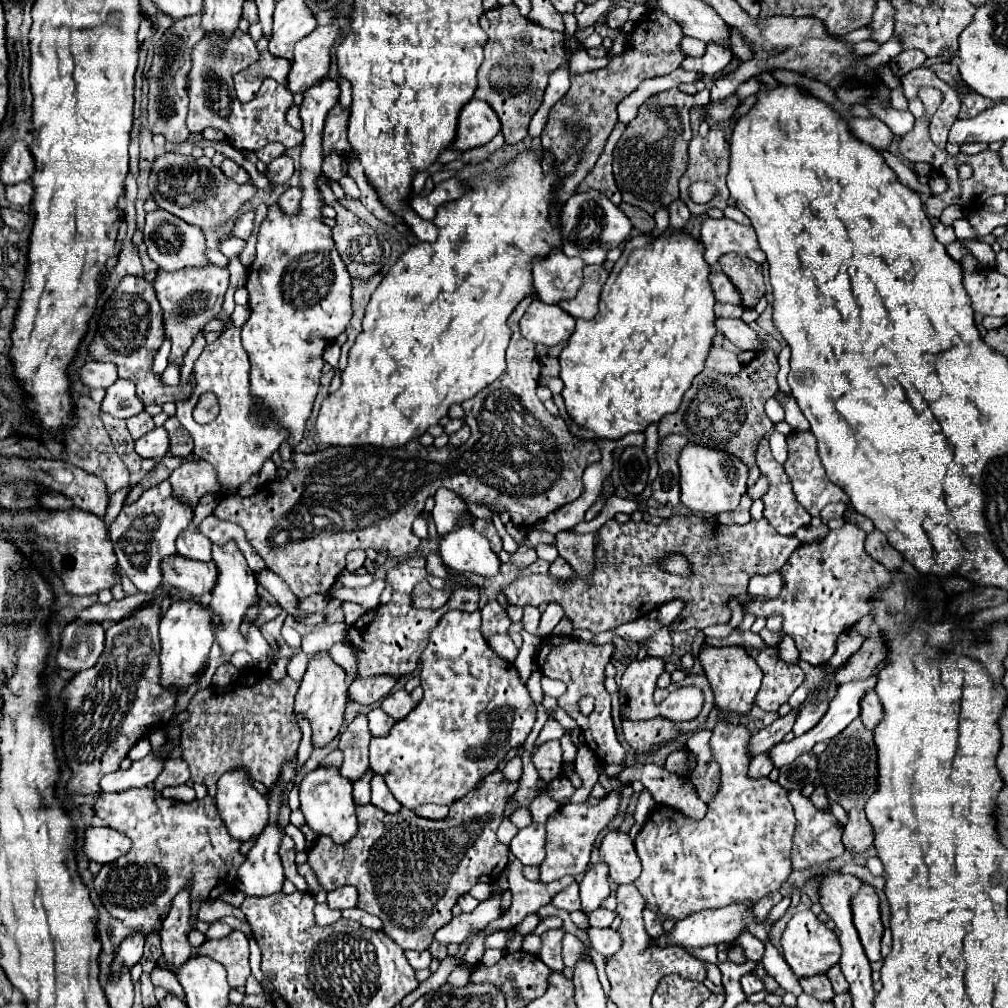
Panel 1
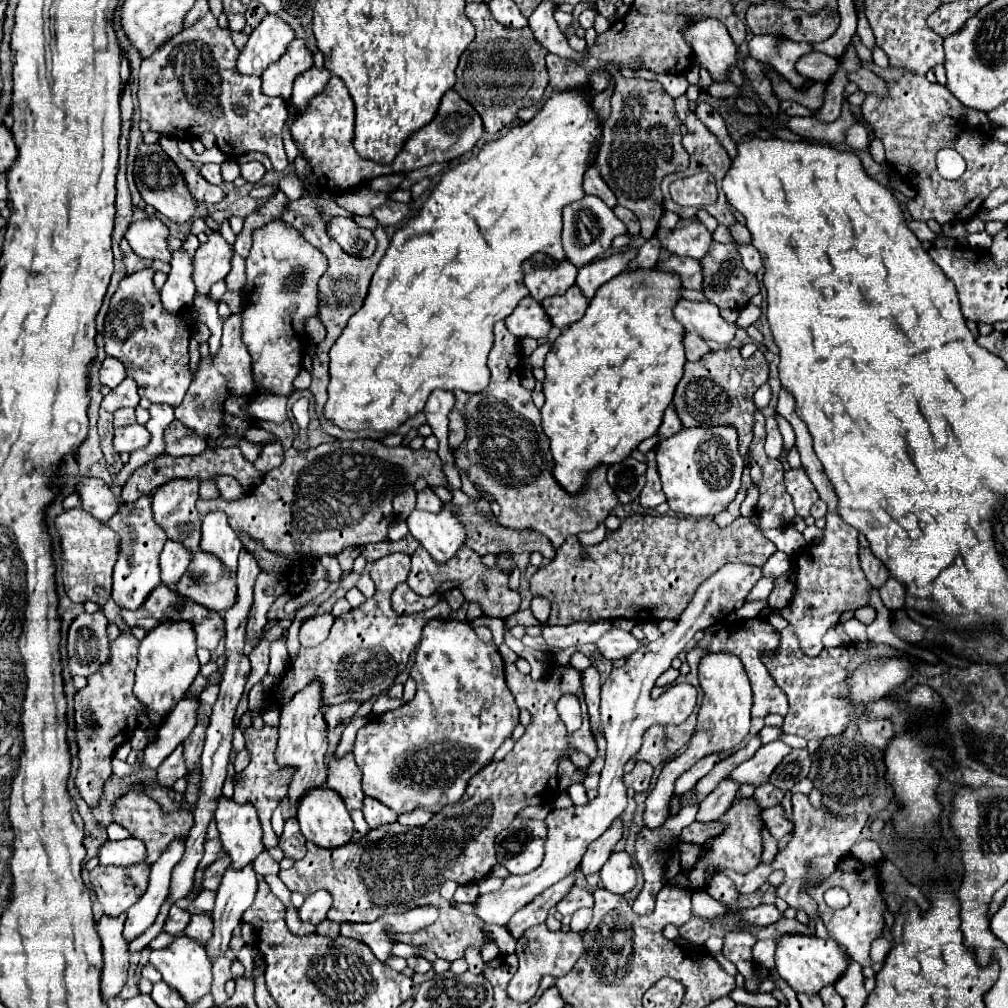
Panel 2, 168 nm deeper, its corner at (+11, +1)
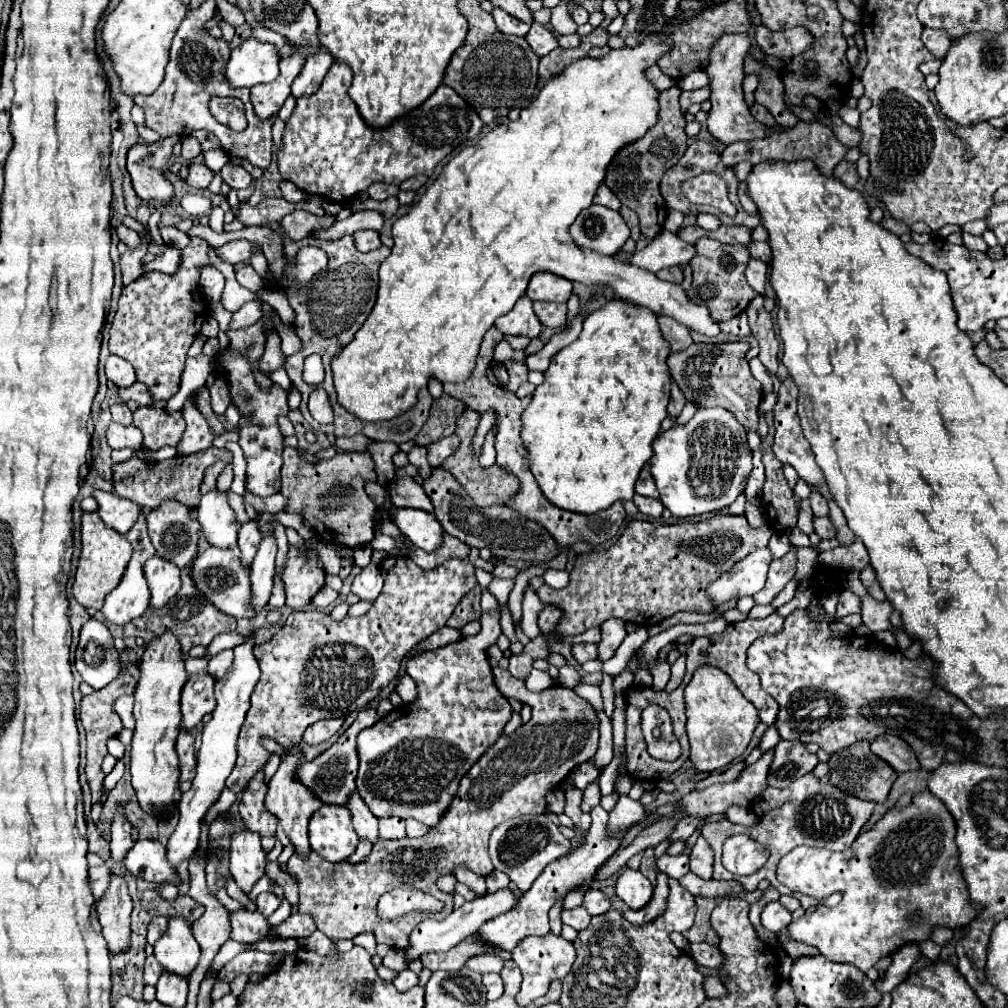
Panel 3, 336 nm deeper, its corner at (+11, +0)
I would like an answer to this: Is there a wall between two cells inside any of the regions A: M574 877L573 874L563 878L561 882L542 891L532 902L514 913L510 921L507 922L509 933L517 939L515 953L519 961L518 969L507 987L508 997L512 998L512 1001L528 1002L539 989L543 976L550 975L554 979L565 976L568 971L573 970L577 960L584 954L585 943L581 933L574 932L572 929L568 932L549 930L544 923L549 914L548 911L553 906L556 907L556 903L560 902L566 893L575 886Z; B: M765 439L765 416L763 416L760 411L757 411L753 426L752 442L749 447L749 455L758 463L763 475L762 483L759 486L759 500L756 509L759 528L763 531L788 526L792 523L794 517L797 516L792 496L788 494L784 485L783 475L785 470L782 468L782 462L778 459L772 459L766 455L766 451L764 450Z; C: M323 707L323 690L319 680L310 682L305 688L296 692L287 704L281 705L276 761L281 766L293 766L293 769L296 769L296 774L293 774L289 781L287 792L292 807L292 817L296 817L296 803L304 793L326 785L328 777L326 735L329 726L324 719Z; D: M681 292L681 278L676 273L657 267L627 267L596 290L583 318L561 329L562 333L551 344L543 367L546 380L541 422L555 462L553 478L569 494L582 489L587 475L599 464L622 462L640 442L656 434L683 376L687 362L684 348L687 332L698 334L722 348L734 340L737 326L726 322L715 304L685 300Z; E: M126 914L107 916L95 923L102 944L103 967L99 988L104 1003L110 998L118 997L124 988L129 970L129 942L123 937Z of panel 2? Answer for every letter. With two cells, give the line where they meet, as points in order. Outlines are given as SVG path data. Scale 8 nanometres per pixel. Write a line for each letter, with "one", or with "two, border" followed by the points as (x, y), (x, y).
A: two, border (543, 923), (531, 925), (517, 939)
B: one
C: one
D: two, border (683, 299), (674, 306), (672, 312), (675, 319), (687, 331)
E: one

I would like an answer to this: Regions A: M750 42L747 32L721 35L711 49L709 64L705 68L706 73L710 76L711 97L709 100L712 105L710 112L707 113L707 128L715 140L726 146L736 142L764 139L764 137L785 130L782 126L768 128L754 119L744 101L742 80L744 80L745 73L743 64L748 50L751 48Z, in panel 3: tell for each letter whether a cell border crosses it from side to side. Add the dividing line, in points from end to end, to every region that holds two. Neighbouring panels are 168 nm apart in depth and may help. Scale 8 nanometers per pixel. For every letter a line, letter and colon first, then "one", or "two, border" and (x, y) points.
A: one

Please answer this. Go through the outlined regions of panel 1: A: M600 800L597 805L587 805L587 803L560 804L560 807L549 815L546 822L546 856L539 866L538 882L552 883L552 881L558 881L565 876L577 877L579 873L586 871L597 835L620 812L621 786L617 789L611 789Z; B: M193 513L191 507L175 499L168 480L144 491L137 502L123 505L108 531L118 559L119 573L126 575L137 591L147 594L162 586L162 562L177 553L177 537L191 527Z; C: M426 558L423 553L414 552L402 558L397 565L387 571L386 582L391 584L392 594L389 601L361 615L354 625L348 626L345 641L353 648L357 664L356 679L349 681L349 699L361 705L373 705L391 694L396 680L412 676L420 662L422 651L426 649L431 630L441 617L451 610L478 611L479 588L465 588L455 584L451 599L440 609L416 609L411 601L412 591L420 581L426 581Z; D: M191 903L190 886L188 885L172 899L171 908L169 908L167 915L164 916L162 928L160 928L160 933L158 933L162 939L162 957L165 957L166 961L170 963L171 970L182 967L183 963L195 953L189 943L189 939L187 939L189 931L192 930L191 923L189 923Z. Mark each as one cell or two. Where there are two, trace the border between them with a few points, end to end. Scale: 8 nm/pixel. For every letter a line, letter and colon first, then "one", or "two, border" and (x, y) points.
A: one
B: one
C: two, border (356, 678), (371, 677), (376, 674), (389, 674), (396, 679)
D: one

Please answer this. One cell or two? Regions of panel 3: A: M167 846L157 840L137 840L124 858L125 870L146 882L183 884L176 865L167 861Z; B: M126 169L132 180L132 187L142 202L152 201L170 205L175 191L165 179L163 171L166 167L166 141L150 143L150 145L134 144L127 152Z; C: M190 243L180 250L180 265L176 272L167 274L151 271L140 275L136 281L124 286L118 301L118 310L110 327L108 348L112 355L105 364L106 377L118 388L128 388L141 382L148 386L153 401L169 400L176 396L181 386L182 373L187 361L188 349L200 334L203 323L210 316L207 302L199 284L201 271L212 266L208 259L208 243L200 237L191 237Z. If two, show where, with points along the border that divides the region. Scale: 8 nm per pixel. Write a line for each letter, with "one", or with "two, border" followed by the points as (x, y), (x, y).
A: one
B: one
C: two, border (112, 354), (127, 360), (132, 365), (137, 381)

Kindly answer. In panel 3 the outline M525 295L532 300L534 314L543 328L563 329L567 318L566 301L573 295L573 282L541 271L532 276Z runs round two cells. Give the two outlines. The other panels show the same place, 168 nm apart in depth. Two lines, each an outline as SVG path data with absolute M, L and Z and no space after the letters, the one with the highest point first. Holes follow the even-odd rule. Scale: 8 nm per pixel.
M541 271L530 279L526 294L532 302L544 301L564 303L573 295L573 282L554 275L554 273Z
M535 301L533 302L534 314L538 316L543 328L563 329L567 318L567 305L564 303Z

